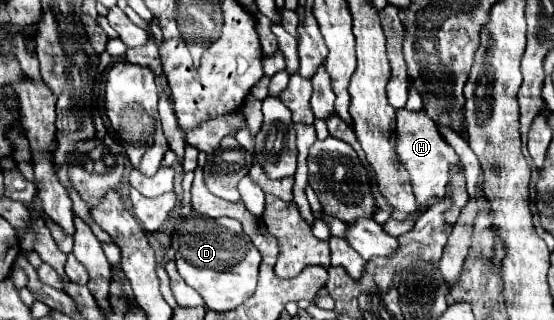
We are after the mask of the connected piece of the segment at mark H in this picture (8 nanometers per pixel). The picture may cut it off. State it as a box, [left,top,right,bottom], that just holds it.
[394,108,470,226]

